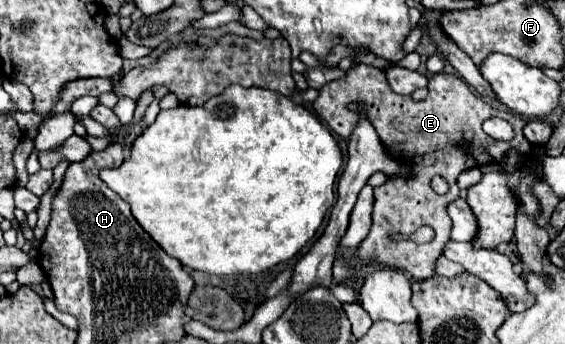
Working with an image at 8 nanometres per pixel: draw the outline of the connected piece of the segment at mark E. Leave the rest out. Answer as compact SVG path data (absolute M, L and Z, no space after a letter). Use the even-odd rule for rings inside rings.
M359 63L357 67L349 69L341 79L329 81L319 89L319 97L311 103L311 109L319 119L325 121L325 125L349 141L349 135L353 133L357 119L361 113L349 111L347 103L357 103L359 109L363 109L365 117L375 127L381 143L391 153L397 153L397 159L407 165L407 173L387 175L387 181L379 187L375 187L375 207L373 207L373 227L365 241L359 247L357 259L377 261L389 267L395 267L403 273L407 273L413 279L429 279L435 275L433 265L439 255L443 255L443 247L449 241L451 233L451 221L447 215L449 201L455 201L459 197L457 177L461 171L487 165L487 163L501 163L509 151L517 151L521 155L521 165L537 163L535 149L537 145L531 145L525 135L523 127L527 125L527 119L521 115L499 111L493 105L479 99L475 93L471 93L469 85L453 75L453 73L435 73L429 81L429 95L425 101L413 101L411 97L395 93L387 77L381 69L369 67ZM493 115L499 115L507 119L513 125L515 137L511 141L495 141L489 135L483 133L481 123ZM441 175L449 183L449 191L445 195L437 195L431 189L431 177ZM429 225L435 231L433 241L419 245L415 241L401 241L393 243L391 233L403 233L411 235L419 227Z

